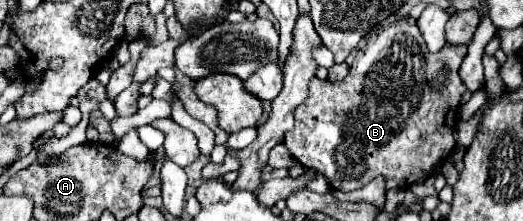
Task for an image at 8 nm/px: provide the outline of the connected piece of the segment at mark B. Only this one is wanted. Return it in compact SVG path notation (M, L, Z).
M406 17L406 19L400 19L396 21L394 25L386 25L382 29L378 29L378 33L366 43L366 47L362 47L356 57L354 57L354 63L350 65L350 73L346 79L342 81L322 81L318 77L314 77L310 81L310 97L296 107L294 111L294 119L296 119L296 125L286 133L284 137L284 143L286 147L290 149L290 153L304 165L304 167L314 167L316 171L320 171L334 189L338 191L356 191L360 187L364 187L366 183L370 183L374 177L378 175L384 175L386 177L386 189L392 189L392 187L398 187L398 189L406 189L418 181L422 181L420 177L424 175L432 175L446 157L450 157L450 153L454 151L456 147L456 141L454 141L454 131L456 131L456 123L458 123L458 107L460 107L460 99L466 91L466 85L464 81L460 79L458 75L458 69L466 57L466 45L458 45L458 47L450 47L450 43L446 43L442 47L442 51L438 53L430 53L426 51L426 43L422 43L422 35L418 31L418 21L412 19L412 17Z

